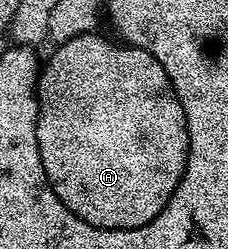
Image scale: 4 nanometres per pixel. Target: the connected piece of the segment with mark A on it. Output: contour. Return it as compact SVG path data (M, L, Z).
M93 32L57 45L37 82L39 155L56 196L83 222L100 230L133 230L149 223L179 189L188 165L185 110L166 70L144 49L116 46Z

